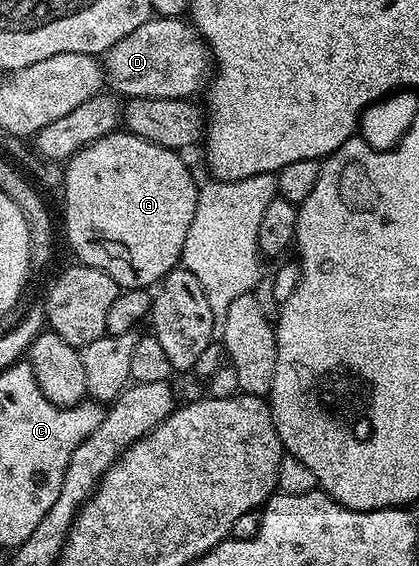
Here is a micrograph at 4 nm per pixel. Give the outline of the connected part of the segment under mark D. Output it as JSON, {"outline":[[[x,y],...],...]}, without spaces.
{"outline":[[[153,16],[146,24],[138,24],[130,36],[122,36],[118,44],[114,44],[103,55],[102,65],[106,82],[117,95],[130,98],[182,98],[191,99],[192,94],[201,93],[202,87],[210,78],[210,51],[201,38],[200,33],[191,21],[179,18]]]}

